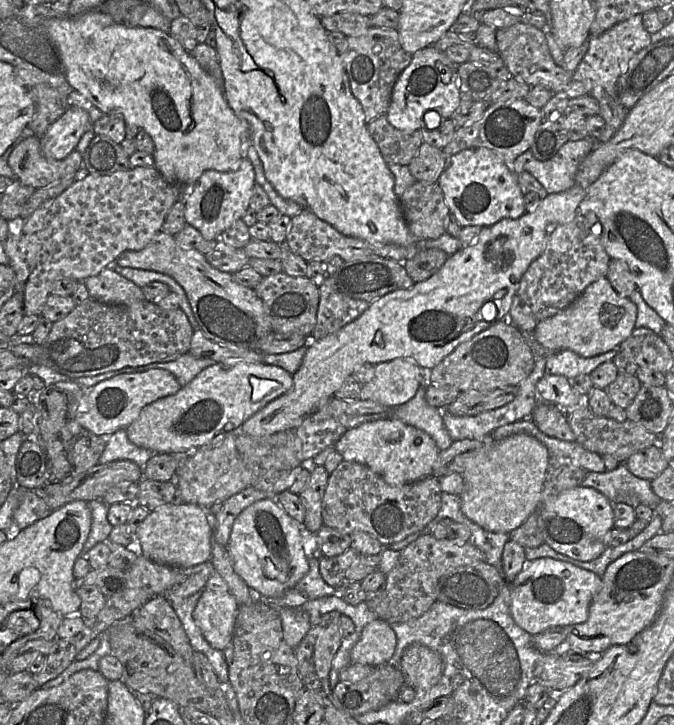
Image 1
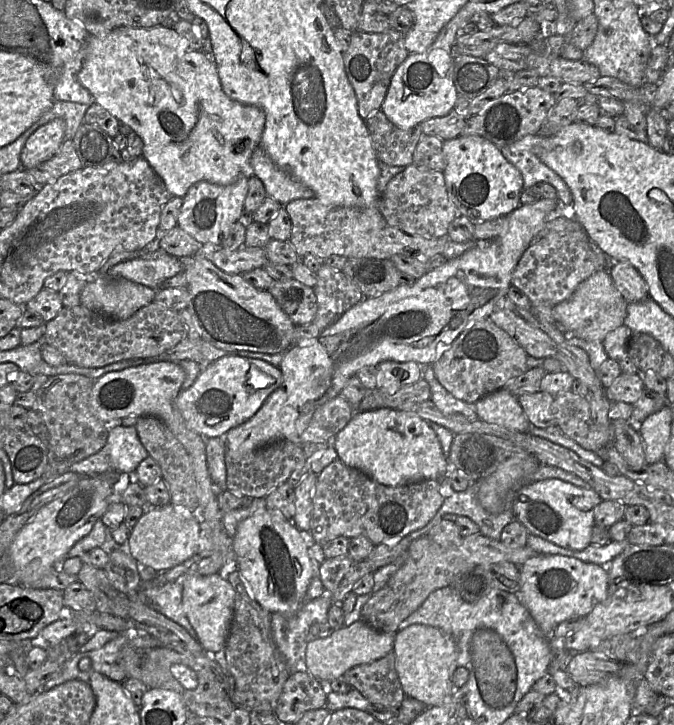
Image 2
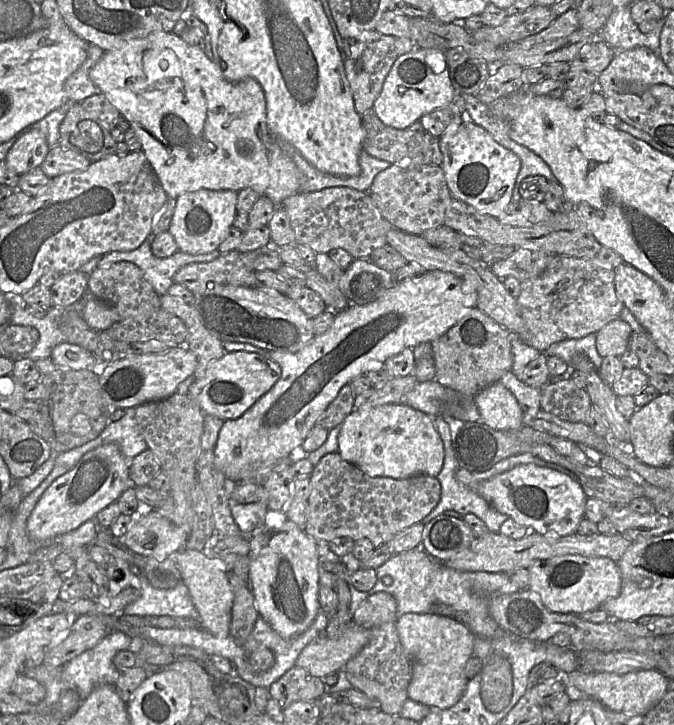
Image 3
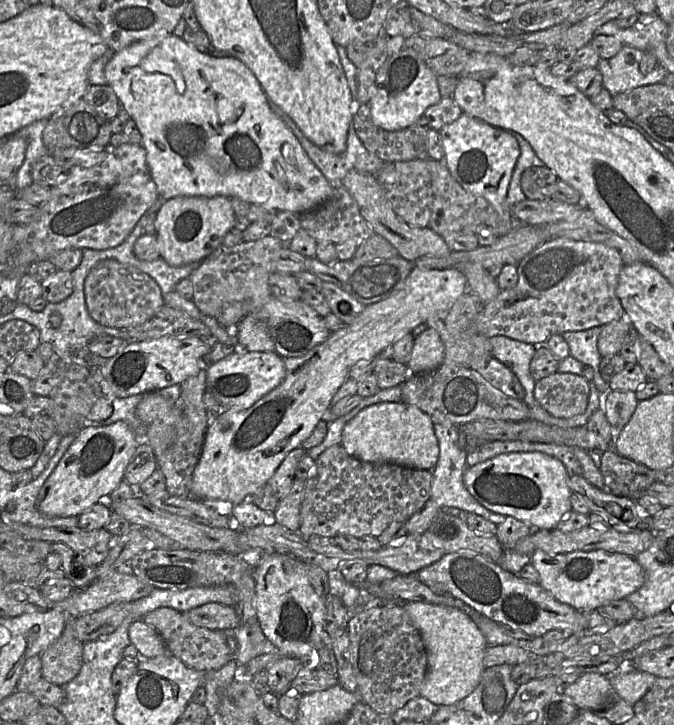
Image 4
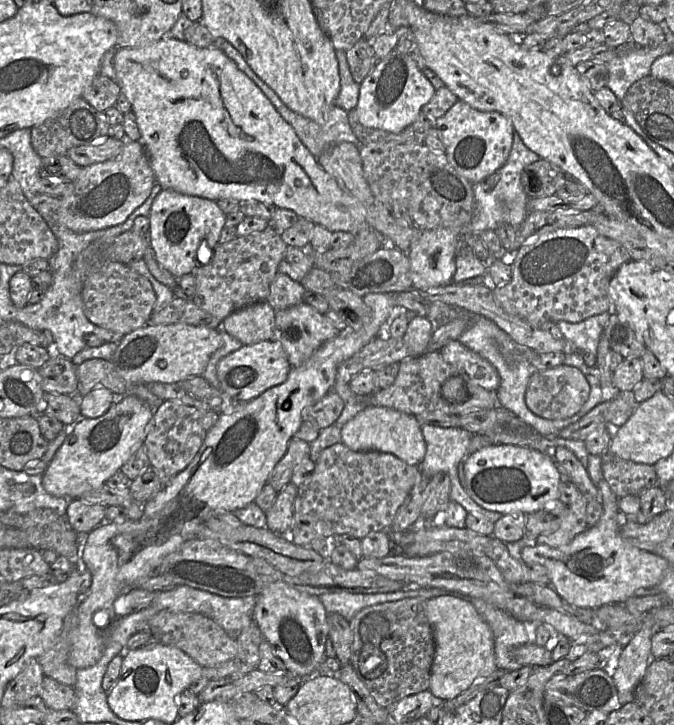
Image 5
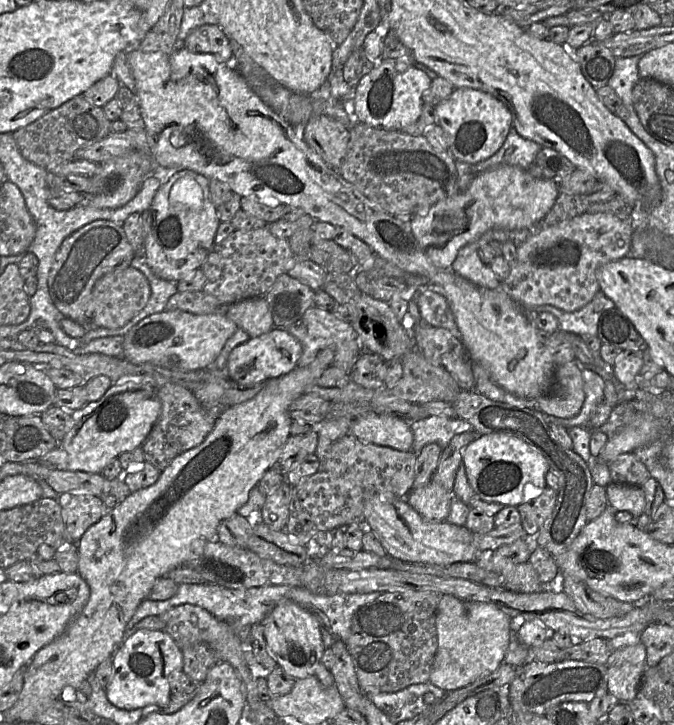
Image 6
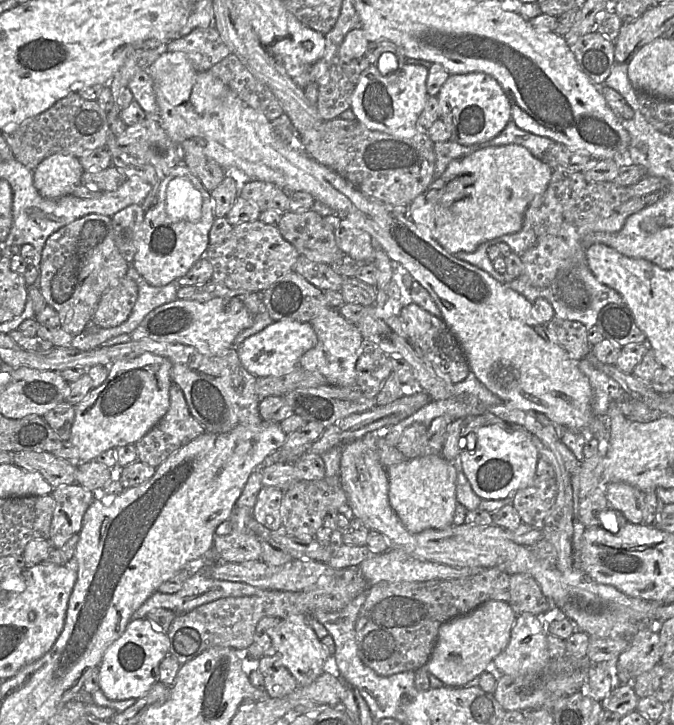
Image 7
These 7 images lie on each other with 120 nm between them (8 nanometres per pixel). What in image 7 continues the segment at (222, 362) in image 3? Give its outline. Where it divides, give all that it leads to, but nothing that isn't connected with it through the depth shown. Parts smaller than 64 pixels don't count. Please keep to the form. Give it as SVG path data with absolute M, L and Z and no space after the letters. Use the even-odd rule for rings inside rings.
M274 321L262 331L246 338L237 348L243 367L258 378L280 376L298 366L301 357L317 343L317 336L309 322Z

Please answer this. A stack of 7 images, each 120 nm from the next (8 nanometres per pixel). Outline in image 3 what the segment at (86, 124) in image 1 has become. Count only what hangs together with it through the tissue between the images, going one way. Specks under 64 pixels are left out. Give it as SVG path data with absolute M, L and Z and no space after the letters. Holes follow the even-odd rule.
M31 128L9 149L5 159L6 167L17 175L25 174L40 167L49 151L45 135L40 130Z

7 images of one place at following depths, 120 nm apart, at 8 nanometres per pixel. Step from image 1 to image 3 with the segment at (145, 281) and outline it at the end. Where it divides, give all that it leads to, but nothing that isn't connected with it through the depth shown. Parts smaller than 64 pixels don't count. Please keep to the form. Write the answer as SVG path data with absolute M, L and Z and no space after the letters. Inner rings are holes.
M150 234L145 241L132 251L117 251L103 255L97 268L110 267L117 262L130 262L141 269L145 279L162 297L172 286L175 273L191 263L207 263L218 258L221 253L214 250L205 254L188 254L178 251L167 258L157 258L151 251L151 243L156 235Z

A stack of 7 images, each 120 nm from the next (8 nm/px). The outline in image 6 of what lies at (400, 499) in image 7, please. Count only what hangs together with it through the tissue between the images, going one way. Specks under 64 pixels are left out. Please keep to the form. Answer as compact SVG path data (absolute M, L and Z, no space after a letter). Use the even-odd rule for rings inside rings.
M430 480L426 485L412 489L405 499L423 518L441 522L449 514L452 497L453 492Z

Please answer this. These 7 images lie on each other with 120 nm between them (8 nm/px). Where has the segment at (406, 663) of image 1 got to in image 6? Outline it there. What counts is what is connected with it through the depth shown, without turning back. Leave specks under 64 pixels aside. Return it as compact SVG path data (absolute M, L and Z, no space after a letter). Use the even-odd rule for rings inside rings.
M443 595L436 611L437 652L430 683L446 692L463 688L498 669L513 634L511 618L493 603L464 601Z

